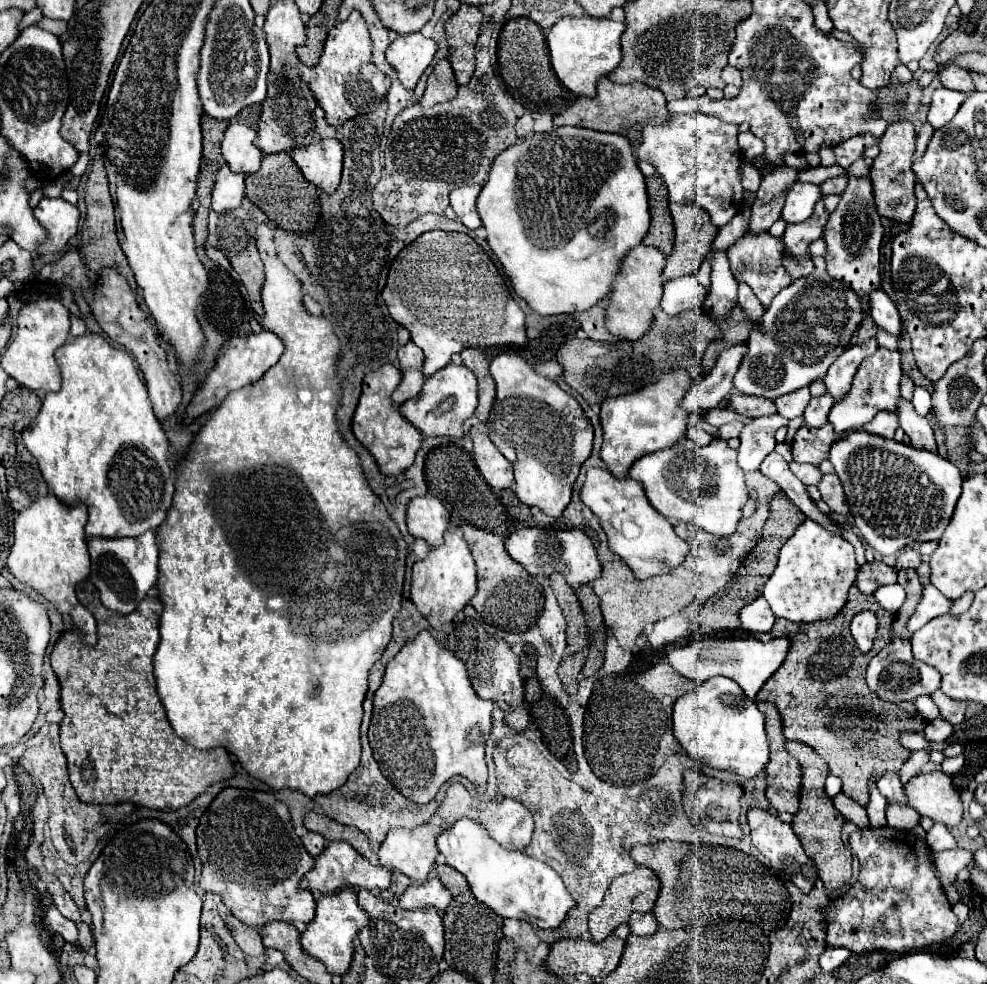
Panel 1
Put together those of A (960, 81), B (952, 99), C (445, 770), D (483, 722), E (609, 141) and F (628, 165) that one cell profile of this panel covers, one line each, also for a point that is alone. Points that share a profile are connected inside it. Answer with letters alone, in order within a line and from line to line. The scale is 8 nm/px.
A
B
C D
E F

